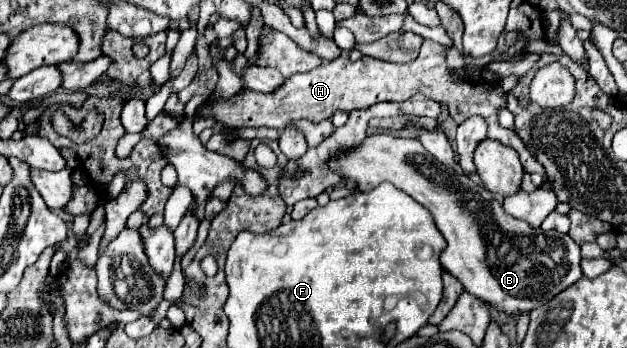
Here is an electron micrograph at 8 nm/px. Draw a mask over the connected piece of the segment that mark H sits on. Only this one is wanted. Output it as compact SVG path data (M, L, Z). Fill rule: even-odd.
M425 40L421 46L421 52L417 60L409 64L393 64L385 60L377 60L371 56L363 56L357 62L351 62L347 56L339 56L327 64L321 64L315 70L299 72L289 76L277 92L269 94L257 94L253 90L237 92L231 98L207 98L201 102L201 106L195 110L195 118L213 118L219 126L229 128L241 128L241 126L267 126L283 130L289 120L307 118L313 122L331 118L335 110L353 110L353 108L369 108L377 102L393 100L403 102L411 98L413 94L425 94L437 102L445 102L449 106L449 112L457 124L461 124L465 118L473 114L481 114L489 124L489 138L501 142L505 146L511 146L520 155L523 168L531 173L539 173L543 177L543 186L548 185L548 177L544 167L533 158L528 148L520 137L511 130L499 126L497 122L497 108L505 106L505 94L499 92L493 84L479 82L479 80L461 80L455 82L447 76L447 64L445 64L445 48L433 40Z

